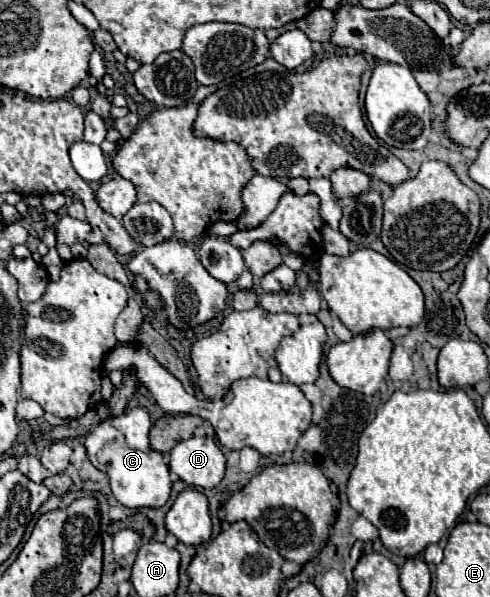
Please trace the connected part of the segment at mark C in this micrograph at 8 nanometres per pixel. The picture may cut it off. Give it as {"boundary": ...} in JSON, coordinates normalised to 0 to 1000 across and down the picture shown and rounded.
{"boundary":[[[288,682],[255,688],[247,698],[222,698],[194,712],[173,732],[173,752],[186,776],[222,796],[222,812],[243,843],[267,853],[329,849],[349,826],[349,789],[333,759],[320,759],[304,739],[308,702]]]}

